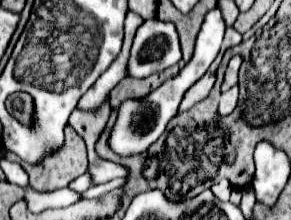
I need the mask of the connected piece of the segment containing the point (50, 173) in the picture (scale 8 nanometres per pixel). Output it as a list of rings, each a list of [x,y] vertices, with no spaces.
[[[68,125],[64,147],[60,147],[60,151],[54,151],[38,165],[30,165],[24,161],[20,161],[20,165],[30,175],[28,185],[34,191],[46,193],[68,187],[78,175],[84,173],[84,153],[86,153],[84,139],[78,137],[74,129]]]

